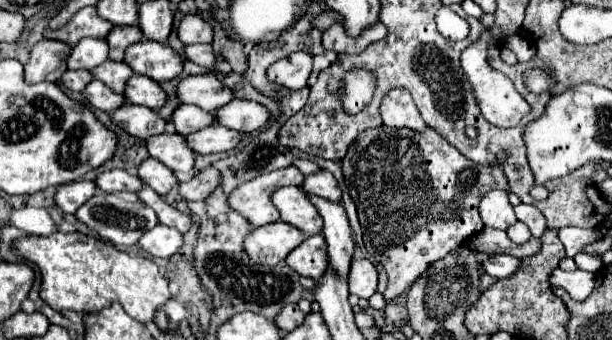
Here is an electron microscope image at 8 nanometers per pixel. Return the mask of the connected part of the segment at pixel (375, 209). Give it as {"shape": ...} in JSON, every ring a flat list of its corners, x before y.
{"shape":[[375,127,359,133,343,157,343,175,357,205,365,249,387,269,389,285,383,295,387,301,409,289,427,265,455,251,465,239,477,235,483,229,483,221,479,217,479,201,483,199,483,193,489,193,491,189,503,189,505,193,511,193,507,177,499,165,477,165,465,159,453,145,449,145,429,127,423,133,389,127]]}

